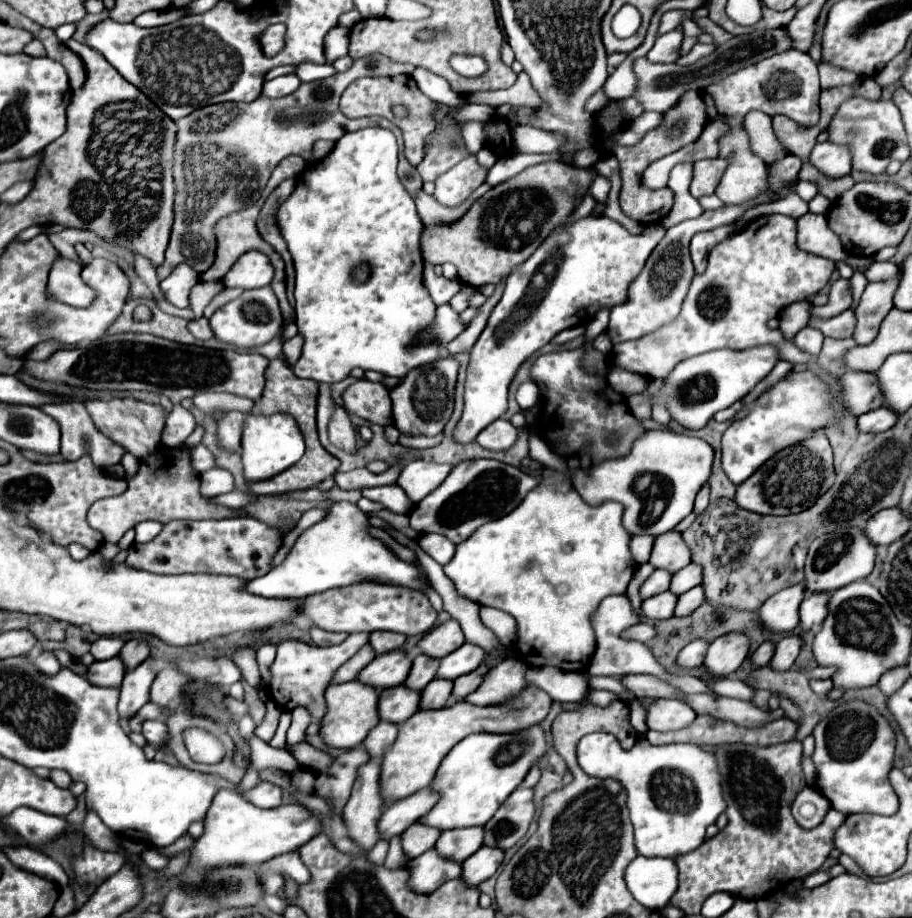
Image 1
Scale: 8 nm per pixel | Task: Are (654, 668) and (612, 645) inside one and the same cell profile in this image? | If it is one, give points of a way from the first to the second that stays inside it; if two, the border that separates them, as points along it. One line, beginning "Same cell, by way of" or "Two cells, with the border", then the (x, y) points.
Same cell, by way of (633, 652)

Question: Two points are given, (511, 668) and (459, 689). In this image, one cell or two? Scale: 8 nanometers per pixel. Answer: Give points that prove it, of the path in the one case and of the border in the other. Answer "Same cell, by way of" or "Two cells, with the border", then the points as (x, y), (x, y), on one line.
Two cells, with the border (464, 700), (468, 695), (477, 690), (482, 684), (484, 675), (490, 669)

